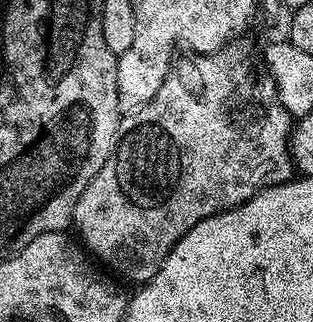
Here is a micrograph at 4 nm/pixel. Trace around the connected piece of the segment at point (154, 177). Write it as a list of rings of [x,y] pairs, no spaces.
[[[236,45],[223,47],[221,51],[214,51],[211,55],[184,53],[181,59],[179,56],[173,62],[166,81],[162,81],[162,89],[158,89],[158,93],[154,93],[154,97],[146,105],[142,105],[137,111],[125,114],[121,118],[114,149],[106,165],[102,165],[102,169],[98,169],[90,185],[82,189],[82,197],[78,197],[78,205],[74,205],[71,226],[74,231],[76,227],[77,233],[80,234],[79,242],[97,260],[100,258],[99,262],[109,272],[117,271],[118,274],[125,275],[130,282],[136,283],[135,285],[149,283],[154,273],[158,273],[158,269],[166,261],[166,257],[172,252],[177,241],[186,233],[190,233],[190,229],[194,229],[198,221],[206,221],[206,217],[214,217],[218,213],[234,209],[250,197],[257,195],[259,191],[264,191],[267,187],[277,187],[279,183],[286,183],[293,178],[294,164],[290,150],[293,126],[293,116],[289,115],[288,110],[281,105],[275,86],[271,82],[263,83],[262,80],[256,79],[255,73],[244,64],[244,55],[236,48]]]

